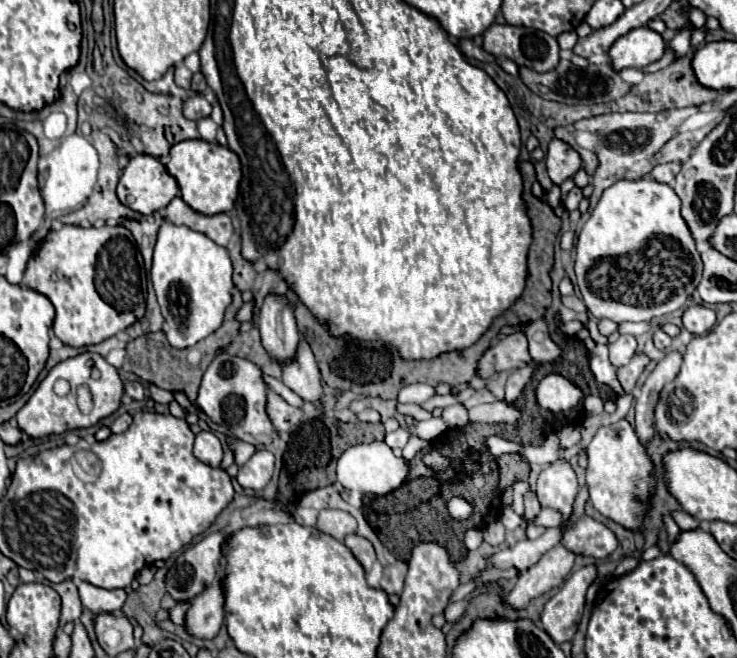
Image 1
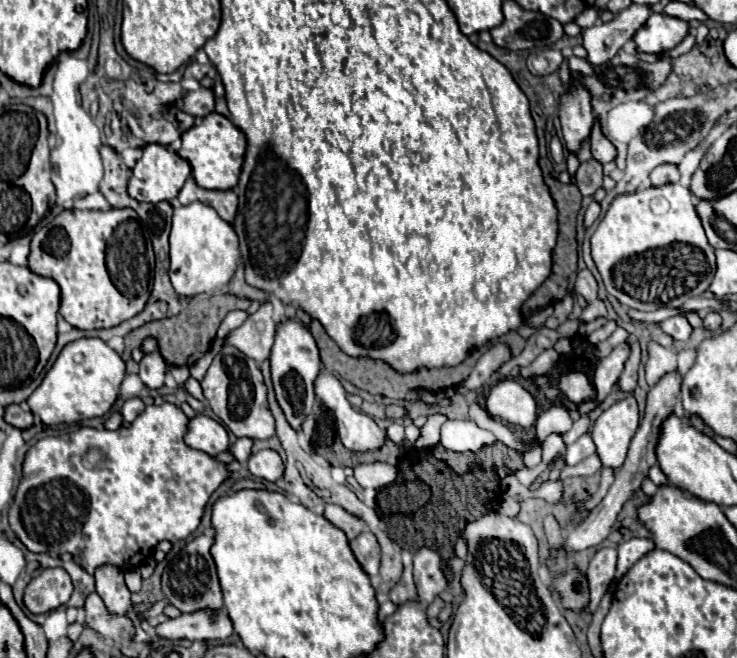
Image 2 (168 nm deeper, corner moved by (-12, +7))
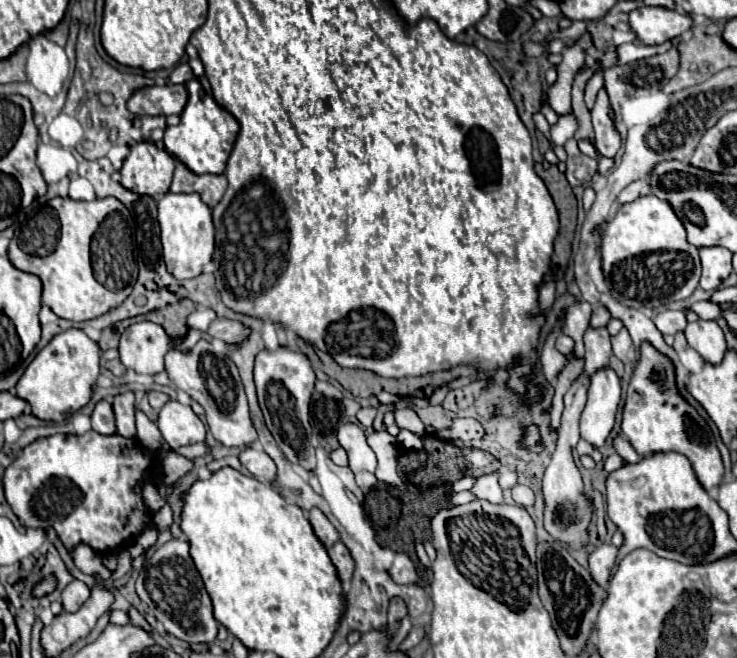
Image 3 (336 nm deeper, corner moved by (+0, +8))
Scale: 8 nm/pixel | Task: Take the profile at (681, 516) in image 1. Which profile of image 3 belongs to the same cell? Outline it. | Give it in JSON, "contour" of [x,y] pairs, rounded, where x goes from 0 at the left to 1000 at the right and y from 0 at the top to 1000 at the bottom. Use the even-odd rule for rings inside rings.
{"contour":[[[836,661],[836,664],[830,667],[830,676],[833,676],[836,688],[839,688],[847,701],[852,701],[852,704],[863,704],[863,701],[868,701],[868,691],[858,682],[858,676],[847,667],[847,661]]]}

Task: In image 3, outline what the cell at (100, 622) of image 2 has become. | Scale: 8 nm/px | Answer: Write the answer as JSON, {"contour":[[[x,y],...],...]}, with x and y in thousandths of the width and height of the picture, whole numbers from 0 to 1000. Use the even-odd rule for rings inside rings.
{"contour":[[[100,880],[100,883],[84,898],[87,929],[92,929],[92,932],[106,929],[106,926],[114,919],[114,913],[119,910],[119,904],[122,904],[122,892],[119,892],[117,886]]]}

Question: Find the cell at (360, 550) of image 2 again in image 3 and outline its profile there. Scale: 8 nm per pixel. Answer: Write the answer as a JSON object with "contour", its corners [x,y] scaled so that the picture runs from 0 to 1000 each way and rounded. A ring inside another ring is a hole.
{"contour":[[[464,822],[453,825],[448,834],[445,834],[445,843],[456,862],[456,871],[459,871],[459,880],[461,886],[472,886],[478,880],[478,871],[480,871],[480,853],[475,847],[475,837],[469,834],[469,828]]]}

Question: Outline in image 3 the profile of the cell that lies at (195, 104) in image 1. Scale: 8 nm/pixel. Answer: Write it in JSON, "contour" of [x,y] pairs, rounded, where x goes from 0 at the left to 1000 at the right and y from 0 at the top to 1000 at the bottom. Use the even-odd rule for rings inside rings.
{"contour":[[[250,129],[193,132],[174,153],[174,166],[185,175],[244,175],[255,153]]]}

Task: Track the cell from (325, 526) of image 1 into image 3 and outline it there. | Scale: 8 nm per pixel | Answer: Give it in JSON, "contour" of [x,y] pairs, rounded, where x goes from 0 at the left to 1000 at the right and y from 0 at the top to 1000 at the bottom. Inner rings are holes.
{"contour":[[[423,774],[423,777],[418,780],[418,792],[421,792],[429,816],[437,822],[437,828],[440,828],[442,834],[450,831],[450,828],[459,822],[461,813],[459,813],[456,801],[445,792],[445,786],[442,786],[434,774]]]}

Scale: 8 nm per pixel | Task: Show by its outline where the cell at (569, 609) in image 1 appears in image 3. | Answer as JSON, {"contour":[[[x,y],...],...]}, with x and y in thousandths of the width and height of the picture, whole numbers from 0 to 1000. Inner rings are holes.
{"contour":[[[814,828],[801,843],[801,853],[798,853],[801,871],[811,889],[817,889],[817,892],[825,889],[836,850],[839,850],[839,831],[833,831],[833,828]]]}

